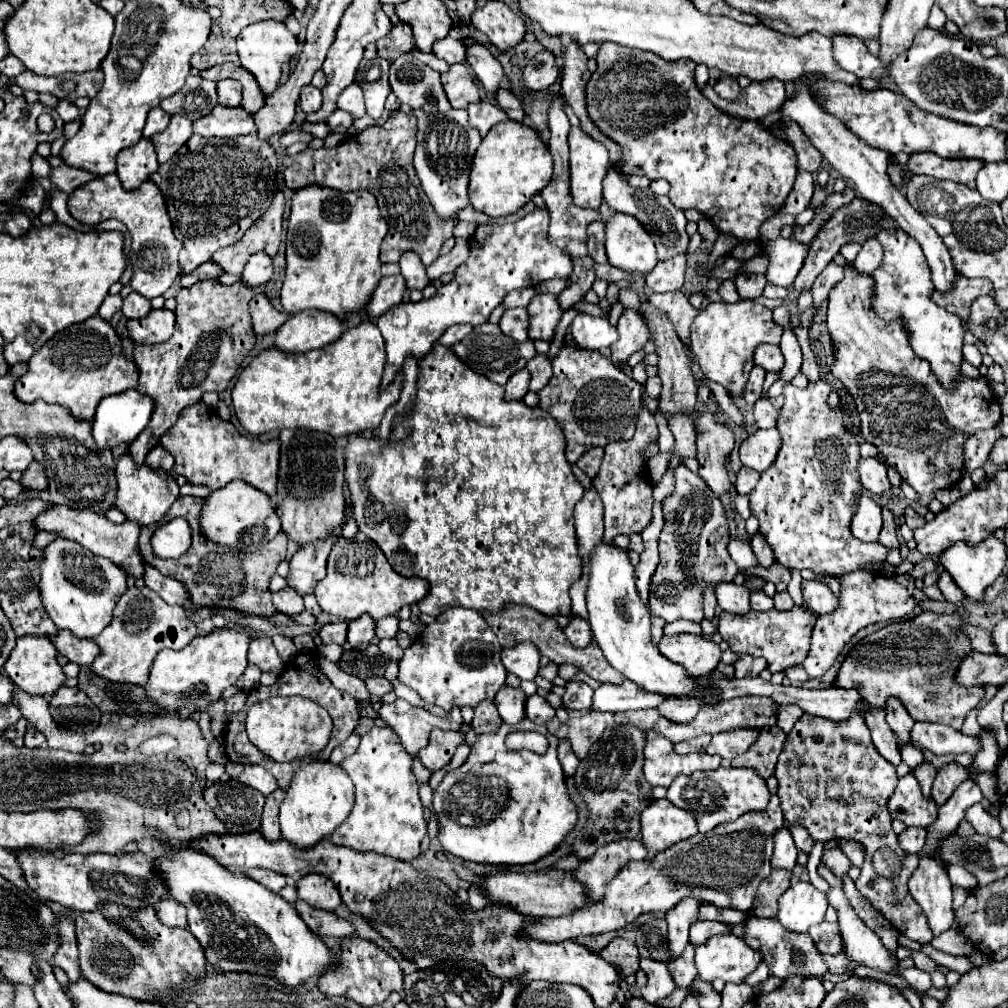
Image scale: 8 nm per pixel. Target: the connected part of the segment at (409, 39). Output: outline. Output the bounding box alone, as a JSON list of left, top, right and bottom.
[377,22,415,60]

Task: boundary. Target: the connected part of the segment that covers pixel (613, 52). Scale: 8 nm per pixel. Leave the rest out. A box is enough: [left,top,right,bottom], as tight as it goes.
[587,42,797,242]

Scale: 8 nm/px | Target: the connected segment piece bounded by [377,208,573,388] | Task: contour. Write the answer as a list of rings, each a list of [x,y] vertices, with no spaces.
[[[535,208],[525,218],[513,224],[481,224],[471,236],[471,254],[455,270],[453,280],[437,288],[435,296],[421,302],[401,302],[377,318],[377,326],[385,338],[387,364],[381,380],[381,388],[387,388],[401,372],[407,356],[417,360],[425,358],[433,350],[433,342],[455,324],[485,324],[489,314],[503,302],[511,290],[535,286],[539,282],[569,276],[573,262],[561,248],[553,248],[547,242],[549,210]]]

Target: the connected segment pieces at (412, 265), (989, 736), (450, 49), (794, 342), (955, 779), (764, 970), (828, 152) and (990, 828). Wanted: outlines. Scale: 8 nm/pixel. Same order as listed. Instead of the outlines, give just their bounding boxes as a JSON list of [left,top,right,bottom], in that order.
[[401,252,429,290],[973,728,1001,772],[433,36,465,64],[767,330,801,398],[931,762,969,806],[745,962,771,986],[783,88,957,290],[965,803,1003,838]]

